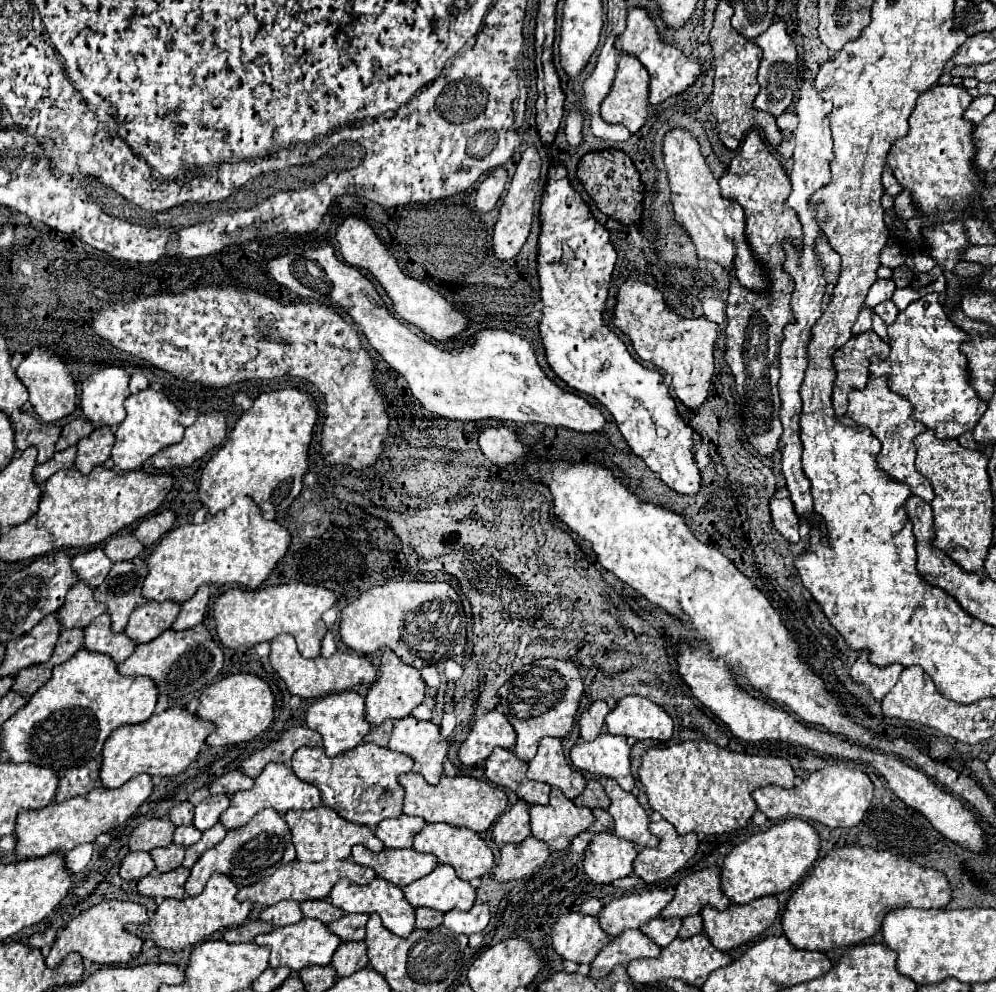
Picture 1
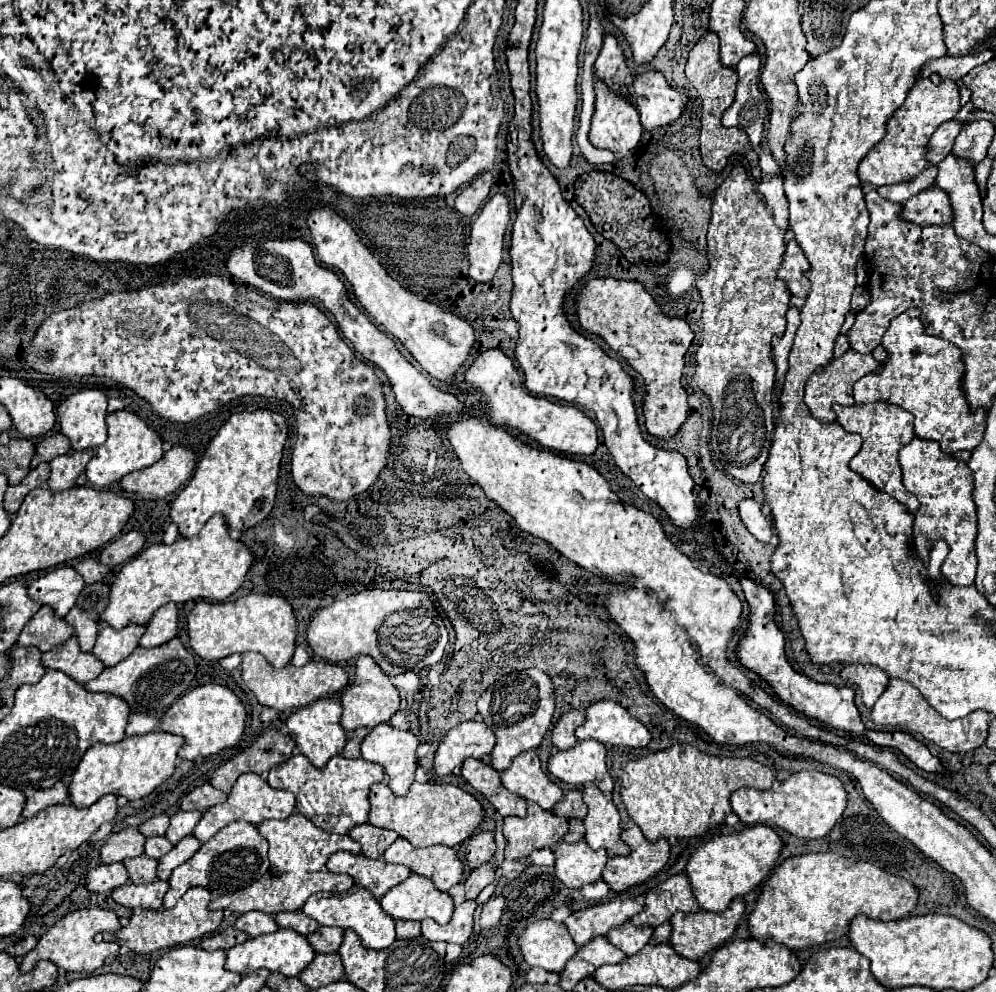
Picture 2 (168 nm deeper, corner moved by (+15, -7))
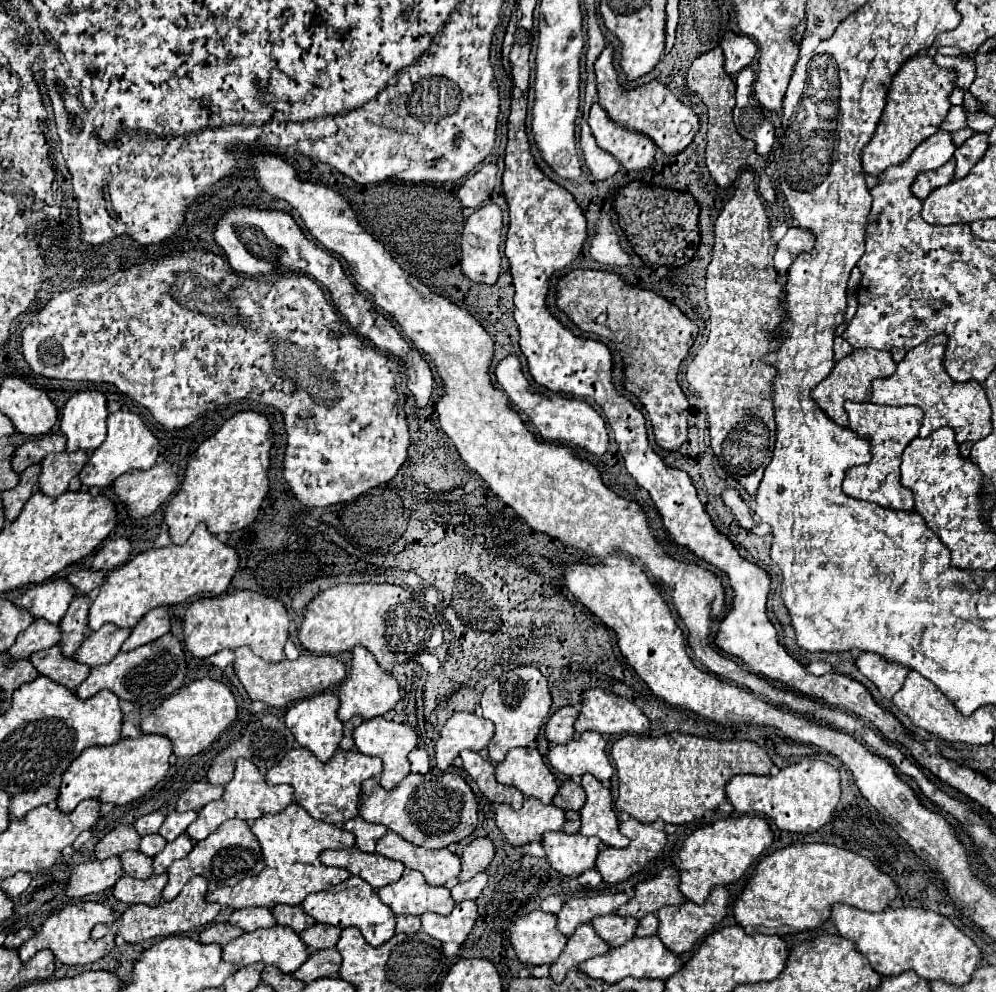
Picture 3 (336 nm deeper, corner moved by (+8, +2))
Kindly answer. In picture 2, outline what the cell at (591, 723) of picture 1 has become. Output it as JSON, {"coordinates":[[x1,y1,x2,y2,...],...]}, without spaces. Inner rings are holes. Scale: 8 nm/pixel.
{"coordinates":[[570,710,560,716,560,720,552,728,552,744,558,750,568,750,576,744,574,730,584,722,584,712,582,710]]}

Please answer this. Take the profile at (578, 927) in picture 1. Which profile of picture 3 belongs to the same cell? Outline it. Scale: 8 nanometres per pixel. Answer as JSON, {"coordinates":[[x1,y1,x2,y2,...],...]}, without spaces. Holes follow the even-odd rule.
{"coordinates":[[531,911,511,927,511,943,517,951,519,961,527,965,555,963,567,945,567,937,559,935,555,927,557,919,553,913]]}

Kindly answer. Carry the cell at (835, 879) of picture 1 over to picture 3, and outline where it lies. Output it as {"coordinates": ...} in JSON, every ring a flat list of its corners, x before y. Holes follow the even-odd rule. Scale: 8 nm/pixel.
{"coordinates":[[801,843,791,845,785,849,777,849,771,855,763,857,761,863,755,867,747,887,743,889,741,897,735,901,733,911,737,923,747,933,773,933,773,935,789,935,789,933,803,933,815,929,831,919,831,907,835,903,847,903,865,911,883,911,893,899,899,895,899,885,891,879,891,875,883,873,875,867,867,857,839,849,827,843]]}

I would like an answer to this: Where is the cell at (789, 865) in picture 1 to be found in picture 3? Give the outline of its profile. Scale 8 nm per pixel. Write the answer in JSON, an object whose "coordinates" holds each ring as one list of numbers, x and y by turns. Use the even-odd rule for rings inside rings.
{"coordinates":[[743,815,737,819,721,819,713,825,697,829,691,833,683,849,679,851,679,873,681,873,681,893,693,901,703,903,711,889,719,885,729,885,745,877,745,873,765,855,765,851,773,845,773,829,767,819,757,815]]}

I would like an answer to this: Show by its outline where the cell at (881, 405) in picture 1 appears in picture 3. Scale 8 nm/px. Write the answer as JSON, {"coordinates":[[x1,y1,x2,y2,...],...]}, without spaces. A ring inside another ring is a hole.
{"coordinates":[[845,401,845,411,849,415,849,427,861,435,861,437,871,437,871,461,859,467,849,467,845,481,843,481,843,491,855,499,871,501,887,509,901,509,901,511,913,511,913,495,911,489,903,487,899,483,899,465,901,465,901,455,903,449,909,445,911,439,917,437,921,421,923,421,923,411,919,407,887,407,887,405,875,405,875,403,855,403,855,401]]}

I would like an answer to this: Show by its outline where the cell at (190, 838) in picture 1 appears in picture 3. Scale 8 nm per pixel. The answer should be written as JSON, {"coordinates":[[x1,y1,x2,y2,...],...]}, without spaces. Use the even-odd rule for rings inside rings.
{"coordinates":[[153,833,153,835,145,835,143,837,143,841,141,841,141,845,139,845,139,849,145,853,145,855,157,855,159,851,163,851,163,847,167,845,167,841,163,839,163,837,159,837,157,833]]}

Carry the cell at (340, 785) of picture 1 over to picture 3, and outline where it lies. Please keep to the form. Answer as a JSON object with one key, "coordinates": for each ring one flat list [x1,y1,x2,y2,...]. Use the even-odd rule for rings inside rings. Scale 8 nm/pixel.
{"coordinates":[[299,747,291,749,275,767,271,767,265,775,265,781,271,785,289,783,295,789,295,803,301,805,313,819,331,825,343,825,347,819,355,819,359,815,361,783,369,777,379,777,381,771,381,759,367,757,359,751,337,749,327,763,321,763,309,749]]}

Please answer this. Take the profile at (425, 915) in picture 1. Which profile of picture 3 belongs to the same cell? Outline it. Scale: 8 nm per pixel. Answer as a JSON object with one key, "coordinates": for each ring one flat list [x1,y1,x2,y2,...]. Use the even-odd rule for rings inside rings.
{"coordinates":[[399,915,397,917,397,933,407,933,407,935,413,935,421,929,421,919,419,917,413,917,413,915]]}

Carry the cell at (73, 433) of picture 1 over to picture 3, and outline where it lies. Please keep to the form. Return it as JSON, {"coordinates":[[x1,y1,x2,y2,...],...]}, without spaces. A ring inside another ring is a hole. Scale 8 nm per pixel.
{"coordinates":[[49,433,39,439,29,439,13,455,13,469,15,471,25,471,33,463,41,463,49,453,59,453,65,451,65,439,63,433]]}

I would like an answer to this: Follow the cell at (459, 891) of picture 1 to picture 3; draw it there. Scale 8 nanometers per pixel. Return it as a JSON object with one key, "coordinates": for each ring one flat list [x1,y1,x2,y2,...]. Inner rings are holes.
{"coordinates":[[407,869,399,881,385,885,377,893,395,915,423,915,427,911,447,915,455,907,455,899,451,899,447,887,433,887,419,875,419,871,411,869]]}

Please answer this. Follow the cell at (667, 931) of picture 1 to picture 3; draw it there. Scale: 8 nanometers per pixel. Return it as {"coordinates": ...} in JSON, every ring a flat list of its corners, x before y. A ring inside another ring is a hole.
{"coordinates":[[603,915,591,921,597,935,605,939,611,947,621,947,623,943,635,937,635,927,639,927,637,919,619,917,619,915]]}

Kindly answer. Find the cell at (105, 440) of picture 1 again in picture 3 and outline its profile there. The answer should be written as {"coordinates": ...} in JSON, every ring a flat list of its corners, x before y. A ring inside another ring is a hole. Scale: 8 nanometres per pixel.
{"coordinates":[[63,451,63,453,51,453,41,461,41,477,39,477,39,489,45,495,59,497,69,489,69,481,79,475,79,471,85,467,89,455,85,451]]}

